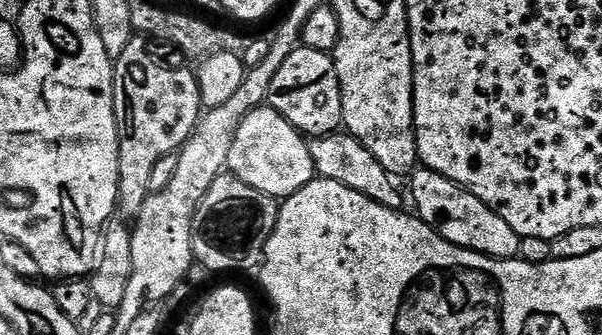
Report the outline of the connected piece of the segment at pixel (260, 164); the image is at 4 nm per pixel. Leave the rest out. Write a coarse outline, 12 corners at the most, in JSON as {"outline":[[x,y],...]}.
{"outline":[[270,107],[245,115],[227,169],[276,199],[317,176],[308,138]]}

